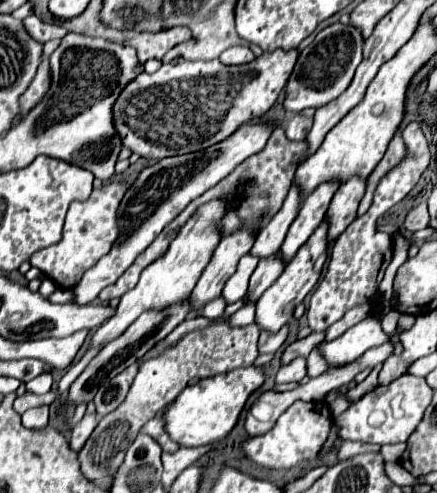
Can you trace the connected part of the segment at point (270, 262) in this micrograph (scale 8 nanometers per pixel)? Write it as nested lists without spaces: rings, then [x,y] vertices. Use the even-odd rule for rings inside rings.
[[[275,252],[269,258],[261,258],[249,280],[249,290],[245,296],[247,304],[255,304],[255,300],[261,298],[261,294],[281,276],[283,270],[285,270],[285,262],[281,258],[281,252]]]

